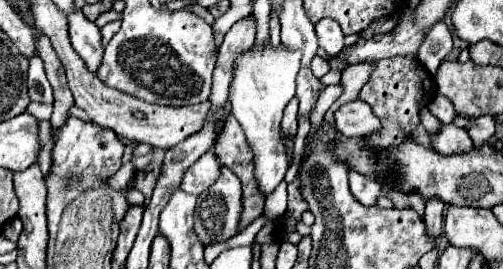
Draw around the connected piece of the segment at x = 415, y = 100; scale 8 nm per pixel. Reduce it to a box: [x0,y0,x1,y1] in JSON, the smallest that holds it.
[360,55,436,149]

